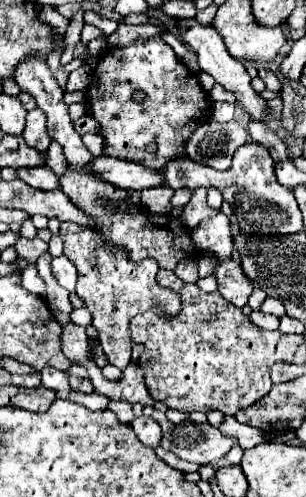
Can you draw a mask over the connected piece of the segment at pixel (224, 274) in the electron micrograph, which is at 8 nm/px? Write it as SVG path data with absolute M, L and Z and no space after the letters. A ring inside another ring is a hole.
M220 260L214 268L214 276L218 282L218 292L232 302L234 306L242 308L248 304L248 298L254 290L252 280L242 272L240 262L236 260Z

